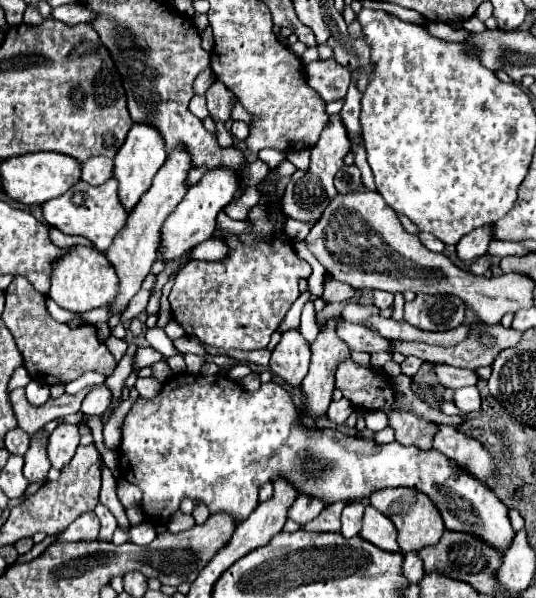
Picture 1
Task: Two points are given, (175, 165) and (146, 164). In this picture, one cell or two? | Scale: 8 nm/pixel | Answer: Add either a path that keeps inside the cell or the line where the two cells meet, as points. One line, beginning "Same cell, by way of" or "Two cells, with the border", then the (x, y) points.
Two cells, with the border (129, 212), (138, 204), (140, 197), (153, 185), (154, 177), (166, 162), (168, 155)

